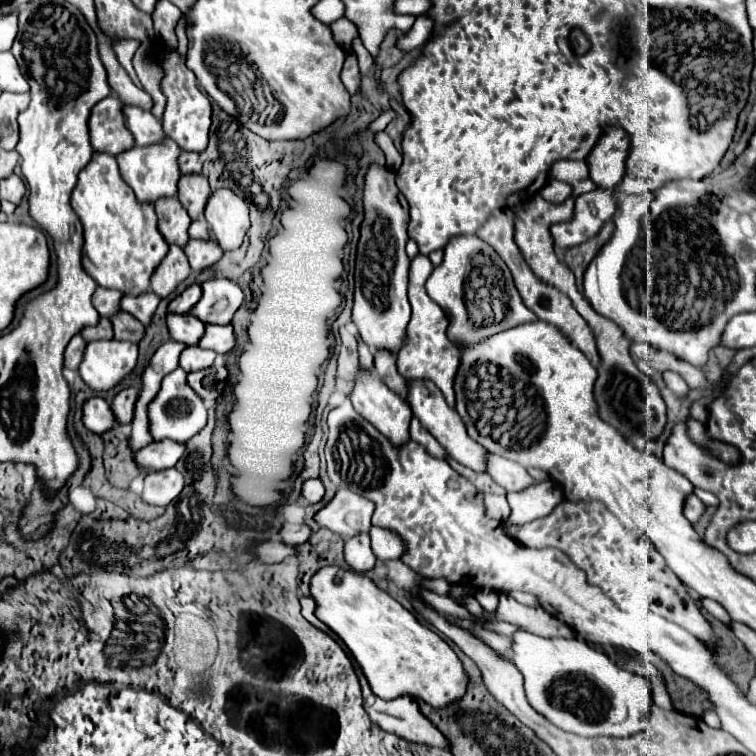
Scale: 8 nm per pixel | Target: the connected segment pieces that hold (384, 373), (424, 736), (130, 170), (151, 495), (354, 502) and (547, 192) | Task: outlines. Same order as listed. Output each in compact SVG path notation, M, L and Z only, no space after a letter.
M376 352L376 358L374 358L374 370L378 372L380 380L390 388L394 390L400 398L406 400L408 396L408 382L398 374L396 370L396 356L394 354L386 354L386 352Z
M362 684L362 696L364 696L364 708L370 714L372 722L376 722L380 728L394 732L410 742L420 742L428 746L448 748L448 740L442 736L440 730L436 730L418 710L418 704L410 696L400 696L396 700L382 700L376 698L368 684Z
M170 138L164 144L156 144L156 146L148 146L148 148L132 148L118 156L120 174L126 180L126 184L134 190L138 202L154 204L158 198L176 196L176 182L180 178L178 162L176 162L178 156L180 156L180 150L178 150L178 146L174 146L174 142Z
M176 468L148 472L144 476L142 500L154 506L168 506L180 494L180 472Z
M338 488L334 500L316 514L316 522L346 540L372 528L372 512L374 504L370 500L350 492L348 488Z
M550 180L544 188L542 188L542 198L546 198L548 202L554 202L554 204L562 204L570 194L572 194L572 186L566 184L566 182L560 182L560 180Z

